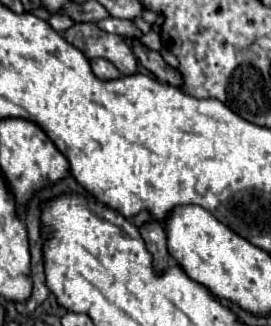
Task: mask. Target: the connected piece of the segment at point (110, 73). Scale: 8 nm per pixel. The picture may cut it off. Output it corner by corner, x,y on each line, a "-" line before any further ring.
91,59
91,67
99,79
119,79
121,77
119,69
107,59

